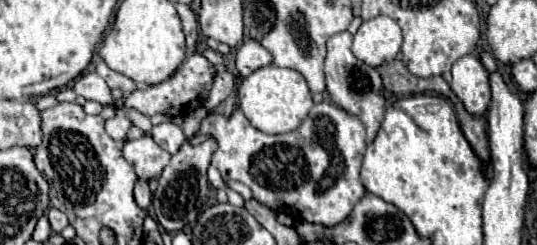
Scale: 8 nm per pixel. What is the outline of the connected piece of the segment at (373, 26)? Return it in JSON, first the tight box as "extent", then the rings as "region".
{"extent":[352,17,402,67],"region":[[[374,17],[364,21],[354,35],[352,53],[370,67],[380,67],[394,61],[400,53],[402,29],[390,17]]]}

